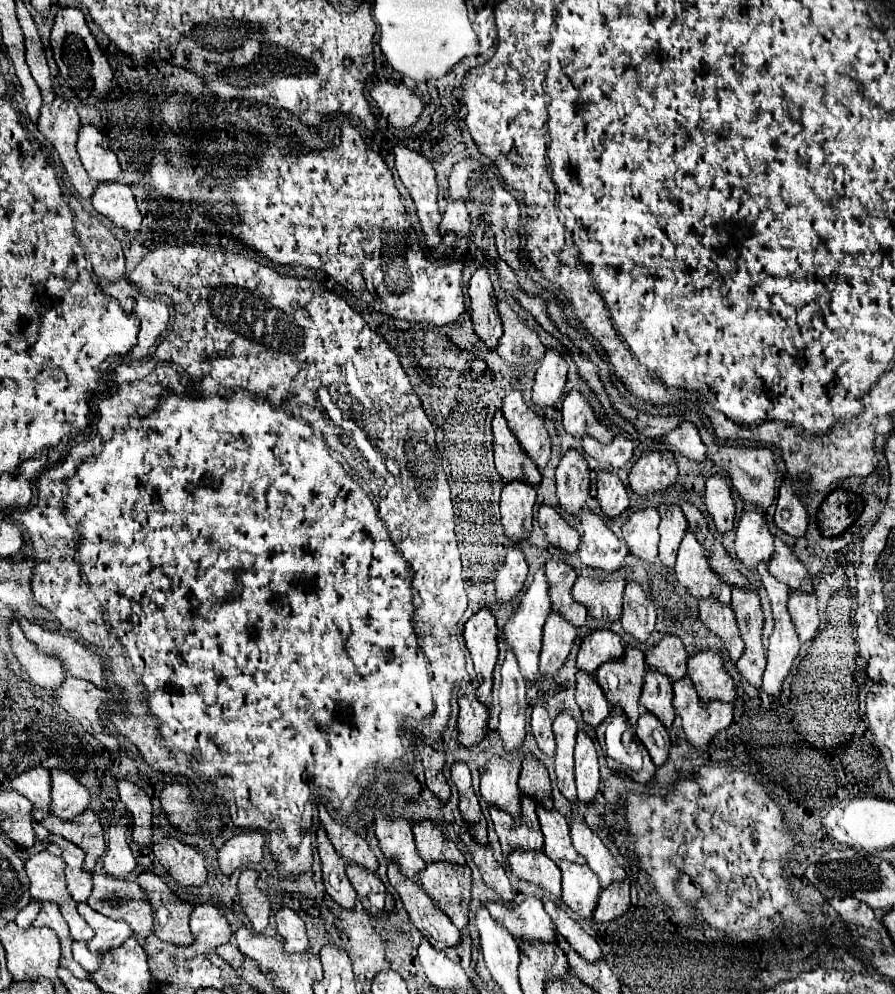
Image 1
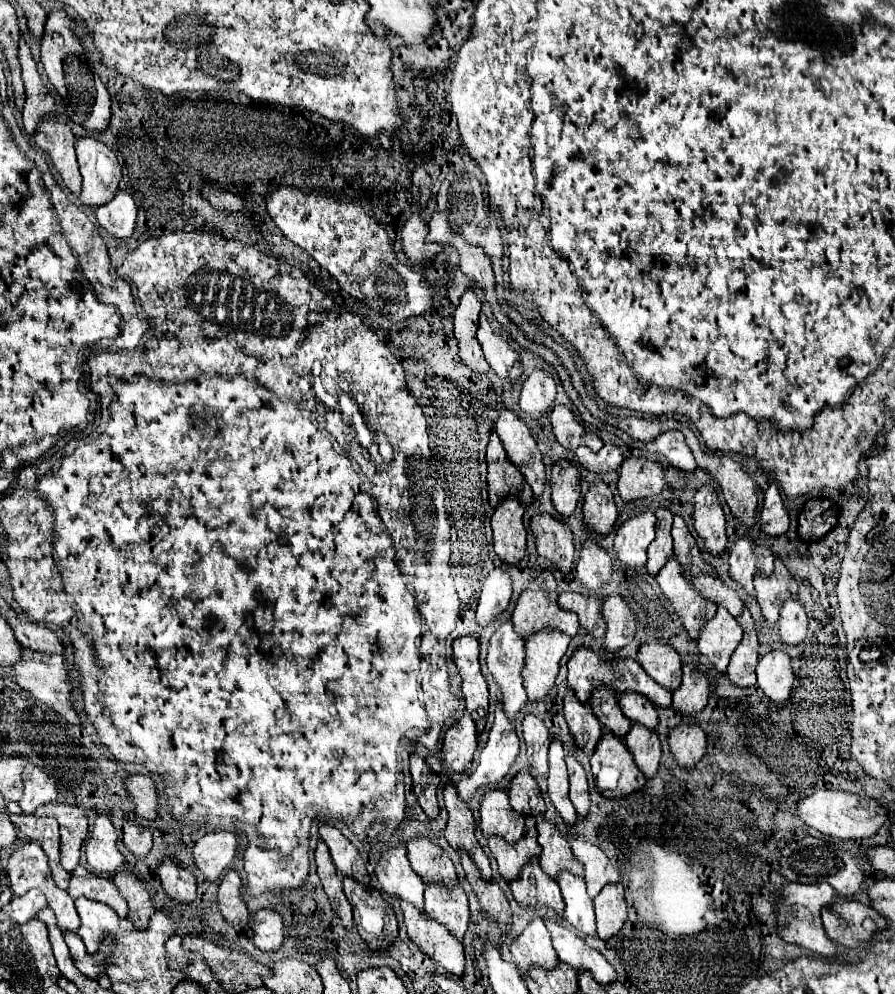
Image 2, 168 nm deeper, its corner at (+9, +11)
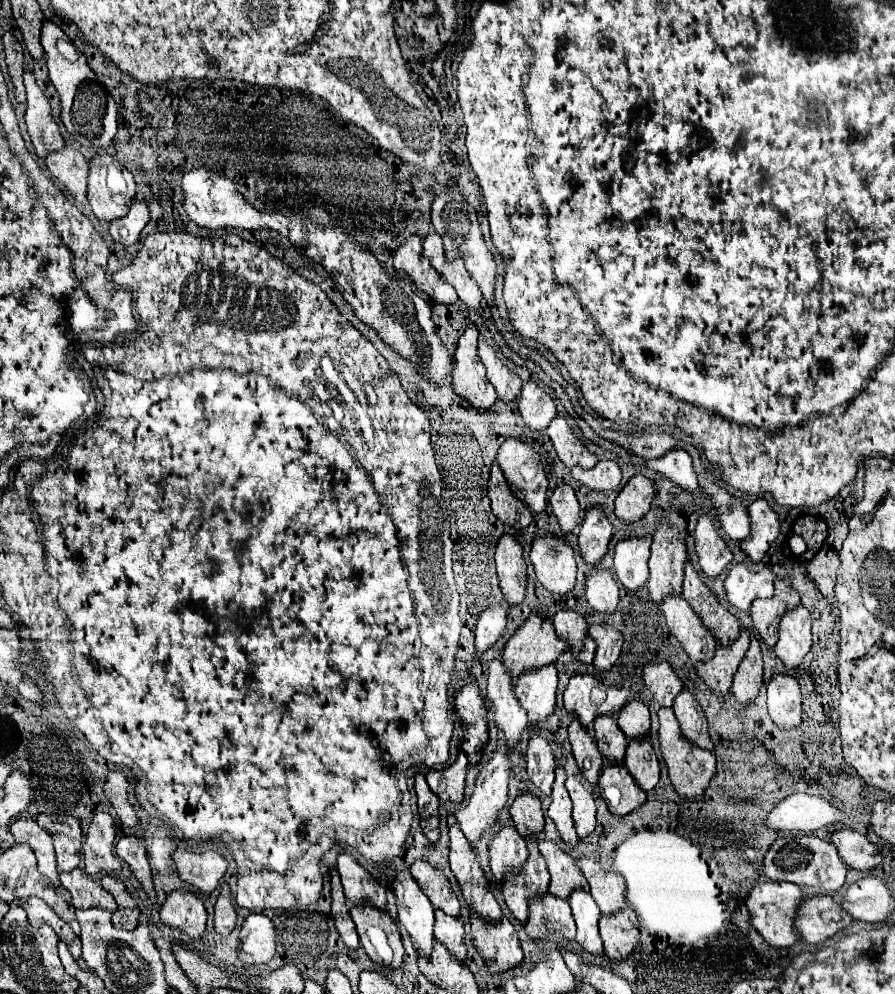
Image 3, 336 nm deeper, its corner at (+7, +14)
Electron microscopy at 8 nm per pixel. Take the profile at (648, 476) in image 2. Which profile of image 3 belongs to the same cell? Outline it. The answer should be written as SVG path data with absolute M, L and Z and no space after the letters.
M636 474L624 484L620 494L616 496L616 516L628 522L640 520L650 510L652 498L654 498L652 480L646 478L644 474Z

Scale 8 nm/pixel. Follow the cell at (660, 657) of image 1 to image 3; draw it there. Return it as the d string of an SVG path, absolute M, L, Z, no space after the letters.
M664 660L654 662L654 664L646 664L644 672L642 672L642 680L644 680L648 692L654 696L654 700L660 706L672 706L674 698L684 688L682 680L674 674L672 666L666 664Z

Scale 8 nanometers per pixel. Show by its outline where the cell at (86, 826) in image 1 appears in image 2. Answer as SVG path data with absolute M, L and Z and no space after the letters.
M46 803L36 809L38 817L56 817L60 825L60 865L72 871L80 861L80 847L88 835L84 811L74 805Z

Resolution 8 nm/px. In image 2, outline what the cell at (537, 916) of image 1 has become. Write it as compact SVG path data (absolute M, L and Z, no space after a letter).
M532 919L528 927L524 927L520 937L510 945L510 953L520 973L528 973L532 967L554 969L560 963L542 919Z

